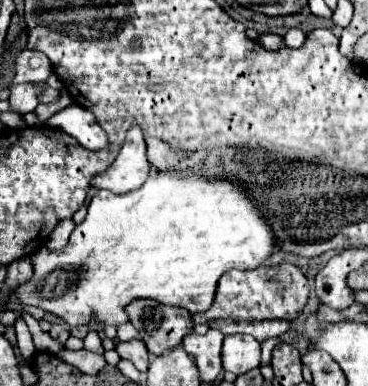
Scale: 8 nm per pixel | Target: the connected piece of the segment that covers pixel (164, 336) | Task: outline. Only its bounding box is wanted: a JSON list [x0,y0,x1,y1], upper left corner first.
[127,298,193,356]

